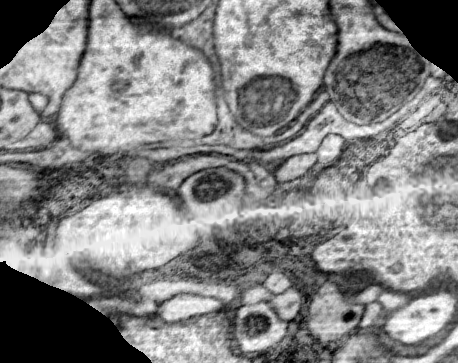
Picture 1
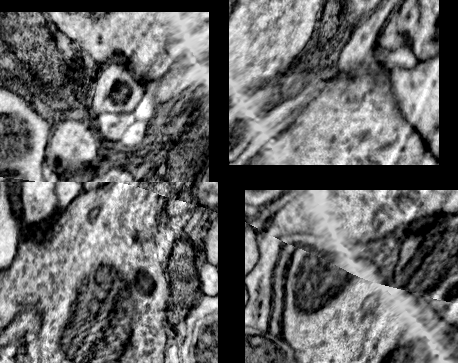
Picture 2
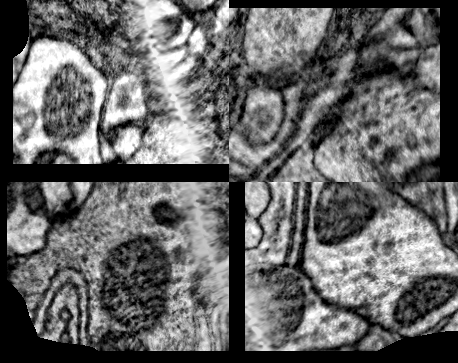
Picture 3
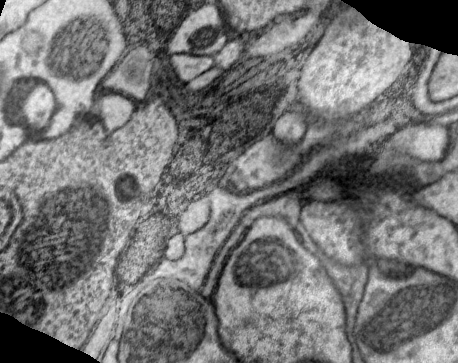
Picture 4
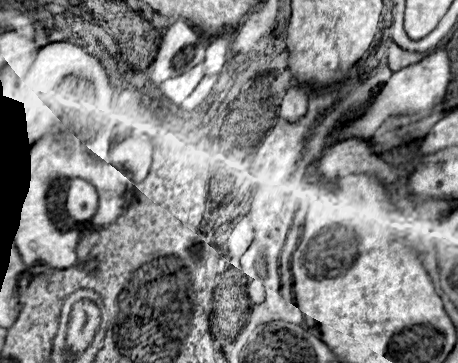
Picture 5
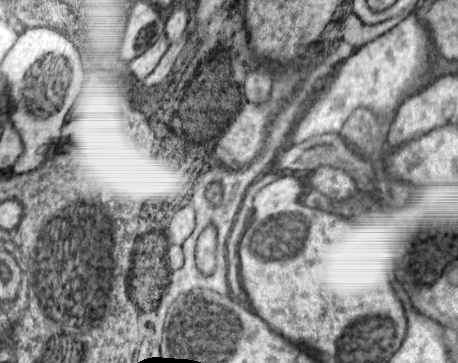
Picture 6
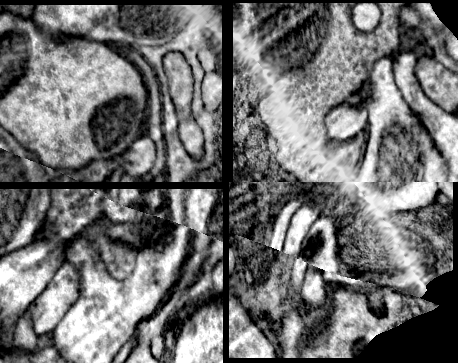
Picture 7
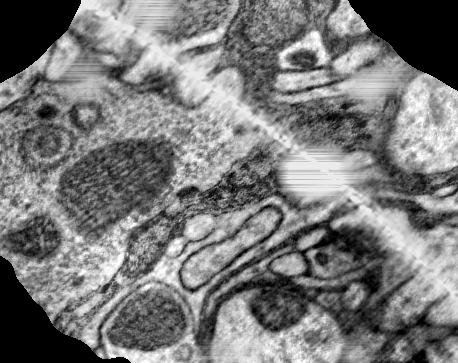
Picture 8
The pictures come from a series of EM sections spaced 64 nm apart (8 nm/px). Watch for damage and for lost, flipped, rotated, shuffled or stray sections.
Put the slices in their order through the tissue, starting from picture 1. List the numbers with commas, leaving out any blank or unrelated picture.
1, 2, 3, 4, 5, 6, 7, 8

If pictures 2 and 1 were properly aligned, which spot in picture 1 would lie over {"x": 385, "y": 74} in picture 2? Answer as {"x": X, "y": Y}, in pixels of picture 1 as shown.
{"x": 64, "y": 113}

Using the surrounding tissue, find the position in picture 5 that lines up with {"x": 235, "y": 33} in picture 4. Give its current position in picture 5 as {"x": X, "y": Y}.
{"x": 208, "y": 44}

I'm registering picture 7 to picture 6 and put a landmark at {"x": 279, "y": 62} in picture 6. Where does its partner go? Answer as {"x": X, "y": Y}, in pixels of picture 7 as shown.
{"x": 208, "y": 294}

